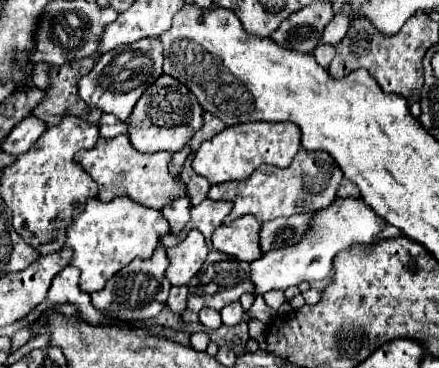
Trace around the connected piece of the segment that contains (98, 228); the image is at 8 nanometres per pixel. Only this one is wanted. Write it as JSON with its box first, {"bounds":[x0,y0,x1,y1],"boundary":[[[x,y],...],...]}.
{"bounds":[66,197,170,293],"boundary":[[[98,197],[90,199],[82,213],[78,213],[66,229],[66,249],[72,249],[72,265],[80,269],[80,289],[84,293],[100,291],[106,281],[126,267],[136,257],[148,259],[158,247],[158,239],[170,233],[170,225],[162,211],[142,207],[128,197],[118,197],[110,203],[102,203]]]}

